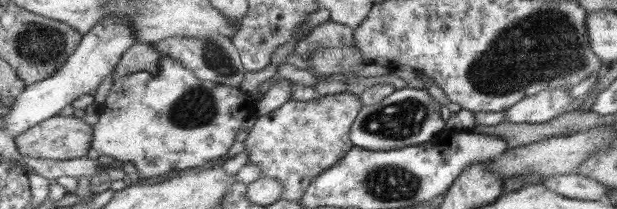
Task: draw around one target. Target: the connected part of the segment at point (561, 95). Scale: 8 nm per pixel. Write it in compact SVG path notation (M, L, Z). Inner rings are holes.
M567 88L547 90L505 109L505 121L515 124L543 124L569 111L575 98L569 96Z

